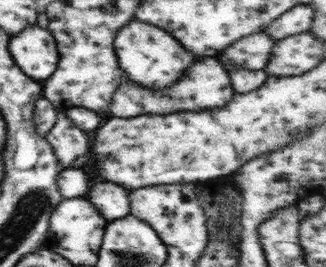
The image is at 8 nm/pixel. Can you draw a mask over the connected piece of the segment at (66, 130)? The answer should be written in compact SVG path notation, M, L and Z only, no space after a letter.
M58 112L54 126L45 134L64 168L82 168L90 158L90 138L64 114Z

